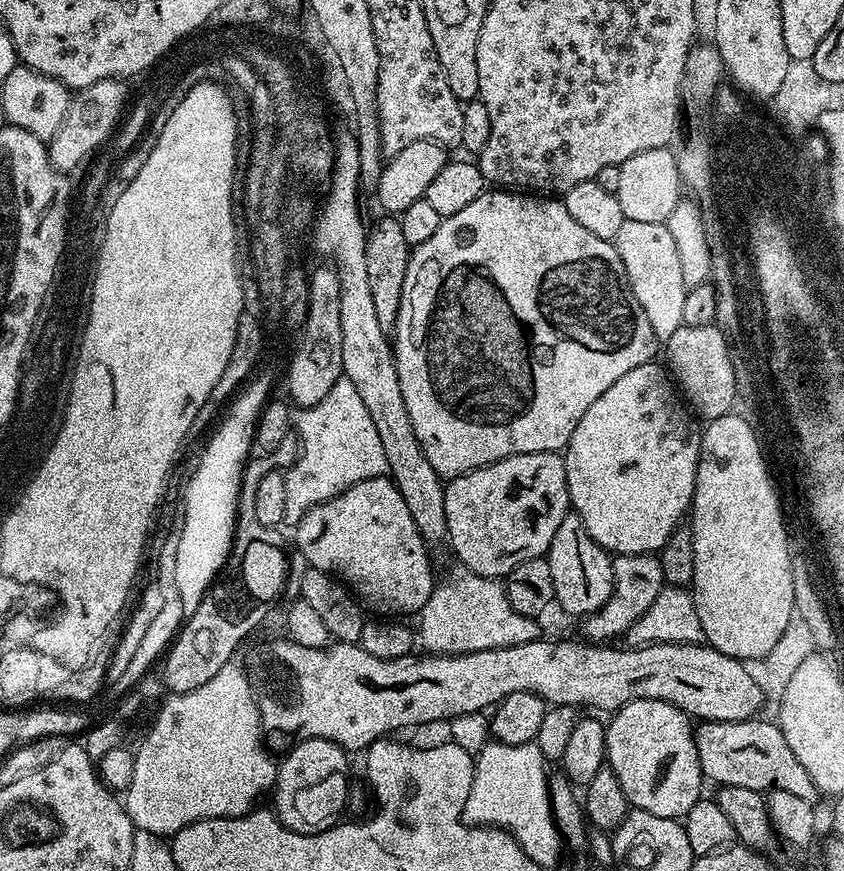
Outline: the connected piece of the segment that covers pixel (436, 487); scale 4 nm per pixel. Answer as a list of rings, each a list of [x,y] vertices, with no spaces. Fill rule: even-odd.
[[[337,131],[336,161],[332,167],[330,183],[327,185],[328,197],[324,200],[324,209],[320,217],[315,217],[314,227],[311,229],[312,244],[320,256],[325,256],[325,261],[331,262],[340,279],[340,309],[342,310],[342,376],[343,379],[354,382],[358,389],[362,403],[370,413],[374,427],[378,429],[378,438],[382,441],[382,450],[386,454],[388,463],[388,476],[396,483],[396,489],[402,494],[402,502],[406,502],[410,509],[410,518],[414,518],[414,526],[418,526],[418,534],[422,534],[425,544],[435,546],[444,544],[448,539],[446,526],[446,502],[444,501],[445,481],[430,466],[426,454],[422,454],[422,446],[414,434],[414,426],[410,422],[410,414],[406,410],[406,398],[402,398],[402,386],[398,386],[398,370],[396,359],[392,353],[392,341],[389,333],[378,326],[378,318],[374,310],[374,301],[370,294],[370,277],[366,275],[366,224],[360,221],[360,200],[356,195],[362,192],[360,183],[360,159],[358,158],[358,142],[355,131]]]

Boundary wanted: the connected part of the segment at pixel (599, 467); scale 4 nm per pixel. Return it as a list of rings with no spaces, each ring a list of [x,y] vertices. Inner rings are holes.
[[[649,362],[622,374],[622,378],[582,414],[582,422],[574,426],[574,434],[563,453],[571,507],[586,526],[590,538],[610,554],[659,553],[692,507],[702,432],[692,425],[693,413],[682,399],[673,377],[661,368],[656,362]]]

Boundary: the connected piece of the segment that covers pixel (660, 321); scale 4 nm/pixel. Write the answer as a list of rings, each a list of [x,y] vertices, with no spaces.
[[[624,219],[614,243],[622,258],[622,266],[626,266],[626,278],[630,282],[630,290],[638,306],[646,310],[650,330],[654,330],[657,341],[667,342],[674,334],[674,330],[678,330],[684,323],[682,302],[686,302],[682,269],[678,263],[678,250],[674,247],[674,238],[667,223],[655,224]]]

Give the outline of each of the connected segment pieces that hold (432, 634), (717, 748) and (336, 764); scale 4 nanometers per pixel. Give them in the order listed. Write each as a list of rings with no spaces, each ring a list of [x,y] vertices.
[[[459,570],[449,580],[444,580],[435,585],[430,598],[420,607],[418,619],[420,619],[420,632],[418,628],[418,640],[425,644],[427,651],[441,656],[461,656],[467,652],[481,652],[491,648],[509,648],[525,644],[537,639],[537,621],[530,616],[518,614],[514,606],[510,606],[510,598],[506,594],[503,583],[499,579],[482,577],[474,572]]]
[[[753,718],[738,722],[704,722],[695,729],[696,749],[700,771],[716,783],[716,786],[746,786],[746,790],[763,792],[773,788],[786,790],[786,794],[798,794],[798,798],[815,801],[816,785],[810,774],[802,770],[794,750],[786,742],[779,723]]]
[[[322,738],[301,740],[291,745],[288,757],[279,761],[276,770],[276,804],[274,811],[283,828],[294,830],[299,836],[325,832],[341,823],[348,804],[349,753],[334,742]]]

